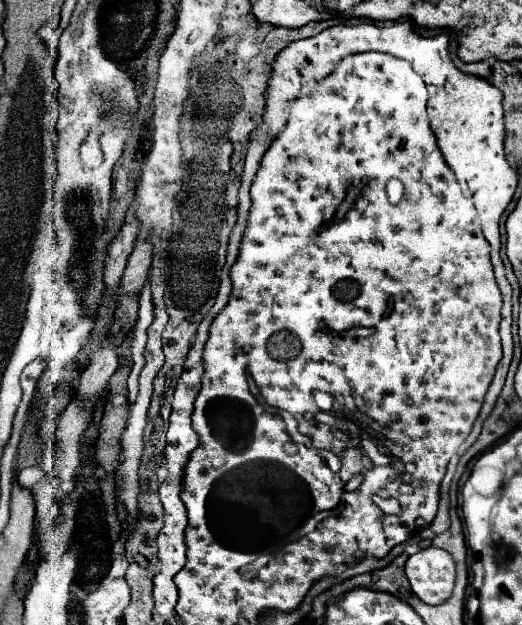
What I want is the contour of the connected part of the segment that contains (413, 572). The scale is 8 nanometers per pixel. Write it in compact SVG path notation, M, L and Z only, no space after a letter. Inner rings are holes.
M428 547L406 561L406 577L420 601L428 605L442 605L452 595L456 563L448 551Z

